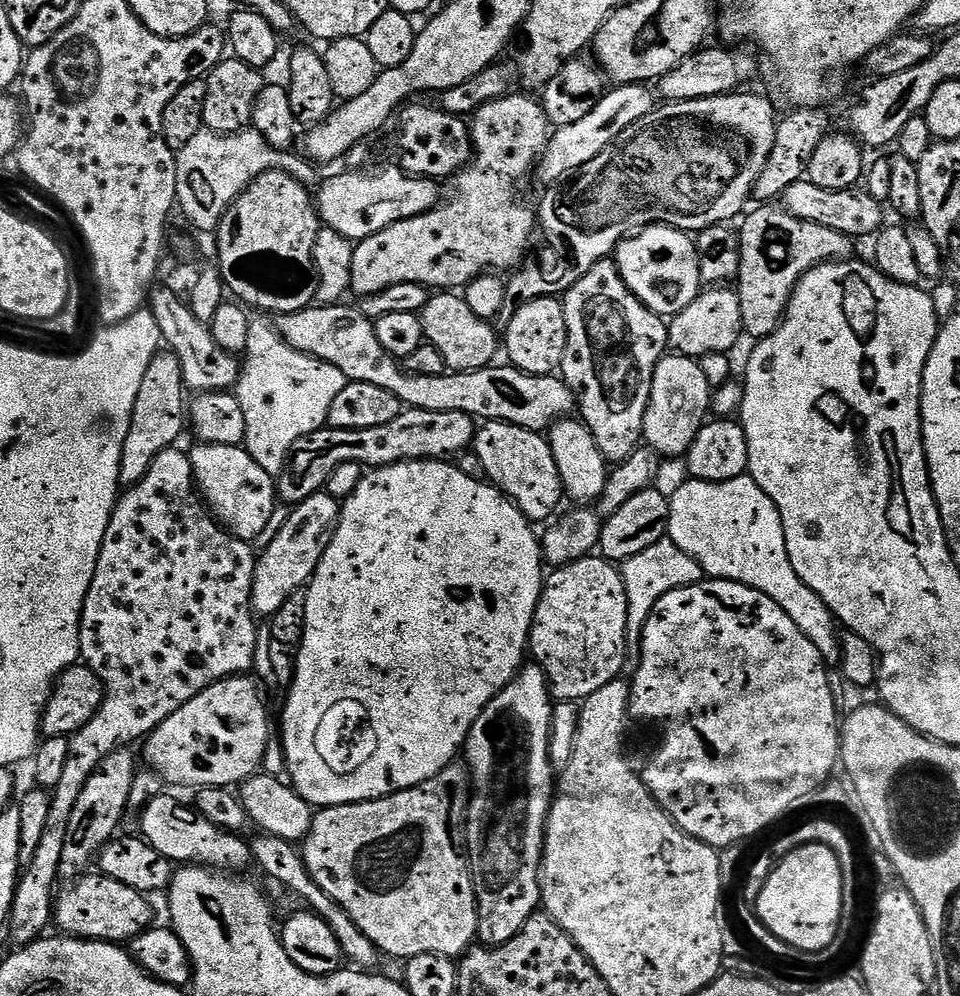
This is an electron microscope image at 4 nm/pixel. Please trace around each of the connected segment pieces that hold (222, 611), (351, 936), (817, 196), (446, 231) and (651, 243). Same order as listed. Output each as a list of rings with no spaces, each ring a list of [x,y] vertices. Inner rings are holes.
[[[173,446],[167,448],[162,454],[158,454],[158,458],[154,458],[150,470],[146,470],[143,478],[137,484],[131,485],[117,499],[116,508],[110,518],[110,526],[106,530],[106,538],[102,542],[98,566],[94,570],[94,582],[86,594],[86,602],[80,615],[80,654],[83,663],[92,668],[94,674],[98,674],[98,678],[104,683],[104,701],[98,710],[98,714],[94,714],[94,718],[90,718],[90,722],[86,722],[86,726],[82,726],[82,730],[78,730],[73,736],[68,737],[66,767],[60,781],[58,781],[58,786],[51,789],[50,814],[46,818],[46,827],[42,829],[42,838],[38,842],[38,850],[34,850],[34,858],[30,858],[30,862],[23,865],[22,871],[19,873],[14,902],[12,903],[12,913],[8,915],[7,927],[7,931],[12,932],[12,940],[16,943],[16,946],[23,946],[32,943],[33,940],[41,939],[47,933],[44,931],[47,930],[48,924],[50,928],[53,923],[54,893],[57,891],[56,880],[61,879],[62,846],[66,846],[66,830],[70,826],[70,814],[74,814],[74,805],[77,804],[82,789],[86,787],[86,782],[90,782],[90,778],[98,770],[102,758],[114,754],[114,750],[119,748],[135,745],[135,740],[137,742],[143,741],[157,726],[162,722],[166,722],[166,718],[170,718],[170,714],[174,714],[174,710],[186,706],[186,702],[190,702],[190,698],[202,694],[202,690],[214,686],[220,680],[225,680],[231,676],[242,676],[253,671],[251,668],[252,663],[256,660],[256,623],[258,623],[258,620],[252,610],[252,583],[256,573],[257,553],[255,551],[252,553],[253,545],[249,541],[239,540],[238,537],[225,530],[213,519],[209,509],[205,507],[201,497],[197,495],[198,489],[192,474],[191,455],[187,451],[179,452],[178,449],[179,447]]]
[[[256,834],[256,837],[250,840],[250,852],[254,857],[254,864],[257,864],[270,879],[277,880],[282,887],[289,888],[298,899],[305,900],[308,903],[305,905],[328,923],[330,930],[334,930],[334,934],[344,951],[345,961],[349,965],[360,970],[375,969],[375,964],[382,960],[380,949],[374,946],[374,942],[370,942],[370,938],[366,938],[366,934],[362,934],[362,930],[358,930],[358,926],[354,926],[350,914],[346,914],[346,910],[342,910],[342,906],[335,904],[309,878],[308,872],[304,869],[301,849],[293,841],[267,834]]]
[[[805,178],[794,182],[794,186],[784,191],[782,207],[794,218],[814,222],[818,226],[830,226],[830,230],[838,230],[838,234],[846,234],[853,238],[875,237],[886,224],[884,222],[885,205],[874,199],[867,190],[860,186],[842,190],[826,190]]]
[[[509,94],[491,100],[471,113],[470,135],[474,155],[467,168],[460,169],[451,177],[452,189],[449,192],[447,189],[446,198],[441,199],[425,216],[394,222],[386,226],[386,230],[355,245],[350,271],[352,296],[363,298],[382,294],[382,290],[390,290],[390,286],[398,286],[402,282],[422,284],[429,290],[460,290],[472,280],[493,270],[504,274],[519,269],[525,263],[524,255],[532,240],[532,228],[534,232],[537,227],[538,216],[516,197],[516,191],[527,176],[533,175],[540,157],[544,155],[550,139],[550,125],[539,99],[531,100],[528,96],[516,95]]]
[[[652,224],[629,236],[616,248],[614,261],[629,290],[650,311],[663,318],[671,318],[686,310],[702,290],[695,239],[689,233],[667,228],[665,224]]]

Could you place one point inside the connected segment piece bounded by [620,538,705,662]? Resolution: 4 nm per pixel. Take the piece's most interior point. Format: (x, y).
(651, 575)

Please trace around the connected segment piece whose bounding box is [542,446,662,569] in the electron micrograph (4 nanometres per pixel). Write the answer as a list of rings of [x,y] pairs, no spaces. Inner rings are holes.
[[[641,446],[636,449],[636,453],[630,459],[623,460],[620,465],[613,467],[606,482],[606,490],[600,496],[600,499],[596,501],[594,507],[573,507],[571,509],[573,512],[569,516],[562,517],[563,515],[561,515],[551,525],[553,528],[548,533],[543,533],[542,551],[545,565],[557,569],[564,564],[581,560],[583,556],[593,555],[600,543],[602,518],[613,516],[623,504],[630,502],[630,498],[634,498],[634,494],[653,487],[657,483],[656,471],[659,470],[660,464],[662,464],[661,457],[657,456],[651,448]]]

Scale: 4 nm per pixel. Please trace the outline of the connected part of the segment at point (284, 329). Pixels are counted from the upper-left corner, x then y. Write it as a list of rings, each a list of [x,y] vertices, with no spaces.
[[[341,302],[285,312],[275,317],[274,327],[294,350],[338,366],[349,382],[370,382],[370,386],[382,386],[382,390],[390,390],[400,399],[401,405],[408,408],[461,412],[480,422],[501,420],[538,433],[543,433],[557,420],[571,417],[577,411],[576,395],[556,374],[532,376],[511,366],[489,366],[473,372],[449,371],[442,376],[411,376],[404,371],[397,357],[382,350],[375,323],[366,319],[359,307],[347,308],[346,305]]]

